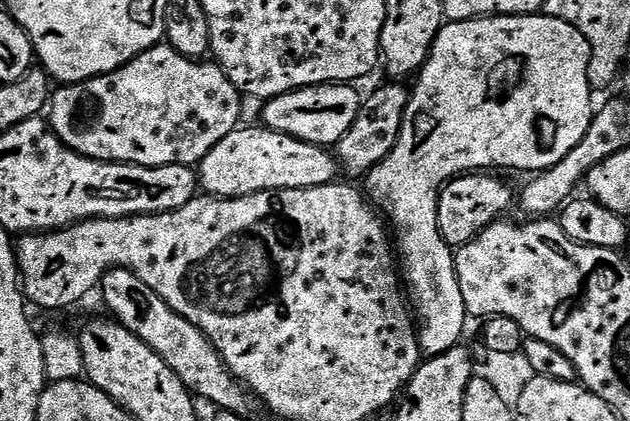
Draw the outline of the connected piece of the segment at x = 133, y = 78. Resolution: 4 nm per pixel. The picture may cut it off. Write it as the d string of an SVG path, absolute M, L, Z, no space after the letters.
M168 44L153 46L147 52L135 56L135 60L131 60L126 66L121 66L115 72L104 74L98 78L92 78L86 82L65 84L58 90L61 91L58 94L56 91L52 95L51 109L47 114L48 121L51 123L51 129L57 133L59 140L67 148L71 148L77 154L93 158L96 162L125 162L128 166L196 167L205 159L207 152L211 152L211 148L215 148L215 144L219 144L219 140L223 140L223 136L227 136L231 131L238 129L239 123L241 122L240 104L242 95L235 88L235 84L231 84L229 77L221 71L220 65L214 64L209 60L188 58L178 52L174 46Z

